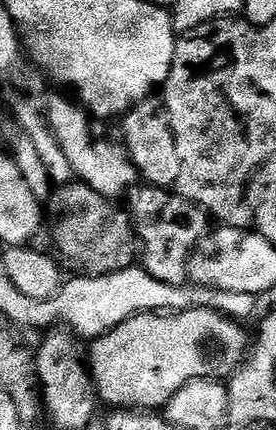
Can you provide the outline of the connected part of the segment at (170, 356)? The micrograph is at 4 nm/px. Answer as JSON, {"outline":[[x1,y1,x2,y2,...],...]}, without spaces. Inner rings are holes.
{"outline":[[178,310,155,314,136,314,114,330,108,330,102,338,92,339,87,350,89,373,97,388,97,397,109,408,157,412,169,403,188,382,196,378,228,380,245,361,251,350,251,334,244,330,240,321,226,318,217,310]]}

